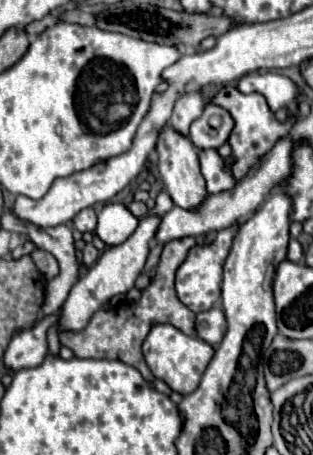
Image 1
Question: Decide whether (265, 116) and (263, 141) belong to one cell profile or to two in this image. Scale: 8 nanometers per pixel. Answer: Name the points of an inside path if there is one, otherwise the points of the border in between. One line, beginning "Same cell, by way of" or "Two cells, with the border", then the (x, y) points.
Same cell, by way of (260, 129)

